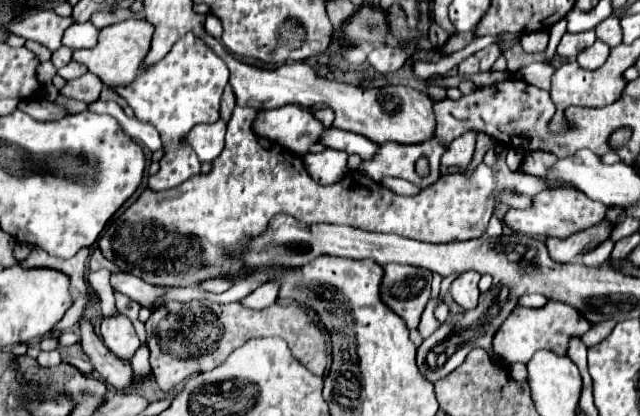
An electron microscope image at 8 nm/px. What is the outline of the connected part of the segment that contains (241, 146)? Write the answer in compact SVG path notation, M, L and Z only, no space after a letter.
M252 108L234 110L232 120L228 122L226 146L220 152L220 156L212 160L212 170L208 174L196 174L172 190L154 192L150 188L144 188L136 202L128 206L122 214L118 214L106 228L104 236L98 242L102 254L114 264L118 264L124 272L144 272L146 282L160 286L192 286L204 280L224 278L228 274L240 274L236 282L242 282L258 270L244 270L244 266L232 266L232 262L224 262L224 250L228 250L228 246L240 246L240 242L248 242L248 238L256 238L256 234L264 234L270 218L276 214L290 214L306 224L342 221L346 226L370 228L371 232L396 232L412 239L420 238L420 241L440 244L454 240L472 240L486 234L488 220L496 208L496 196L504 190L512 190L514 194L528 194L530 198L534 198L536 194L548 188L544 186L544 180L538 176L510 172L506 168L505 159L497 156L508 148L504 144L498 144L494 148L498 168L488 168L486 164L480 164L472 176L446 174L430 188L420 190L418 194L408 198L390 192L380 182L372 182L372 178L360 174L358 170L348 172L340 182L320 186L308 174L302 158L298 158L290 150L284 150L284 146L272 140L260 138L252 130L252 122L258 114L260 110Z

